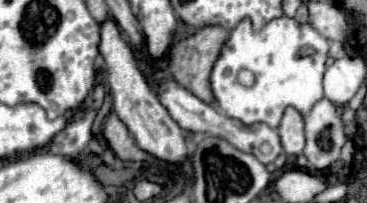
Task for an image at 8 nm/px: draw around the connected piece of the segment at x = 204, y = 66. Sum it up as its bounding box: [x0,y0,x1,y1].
[169,25,229,103]

